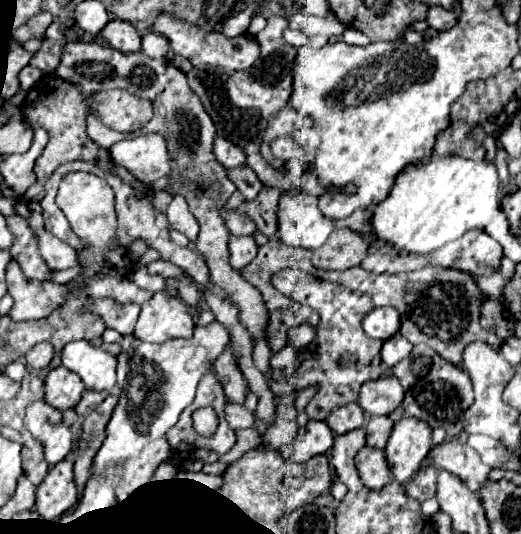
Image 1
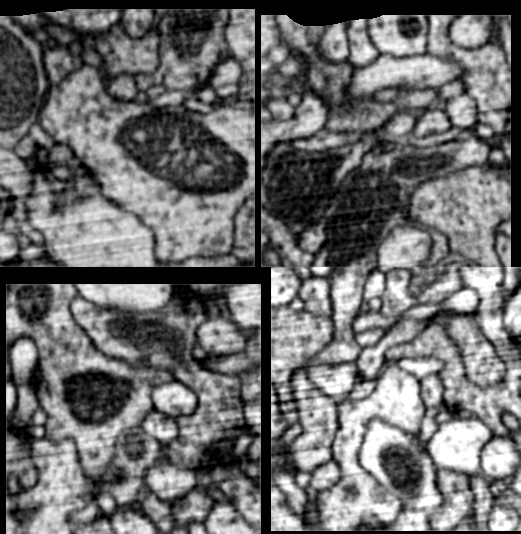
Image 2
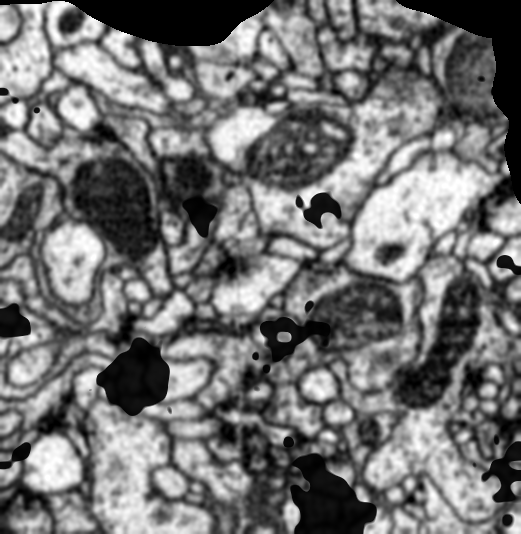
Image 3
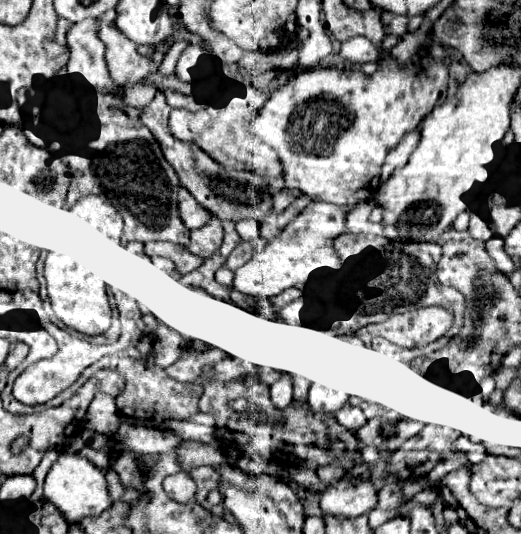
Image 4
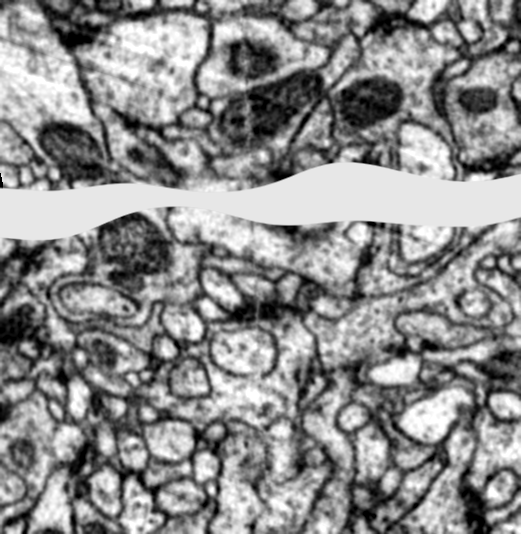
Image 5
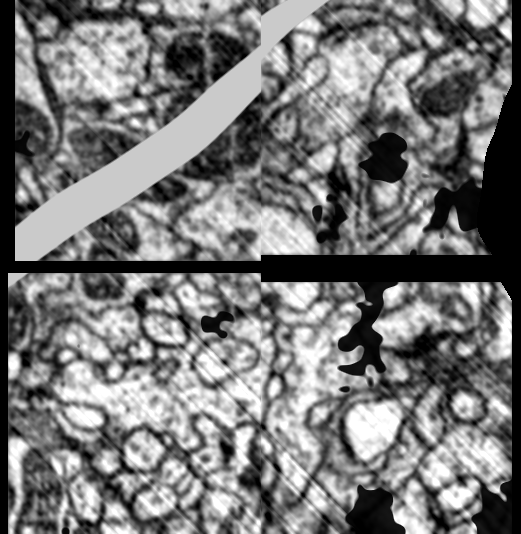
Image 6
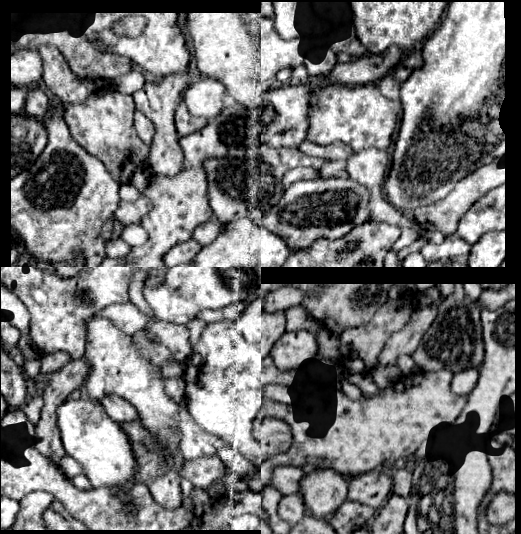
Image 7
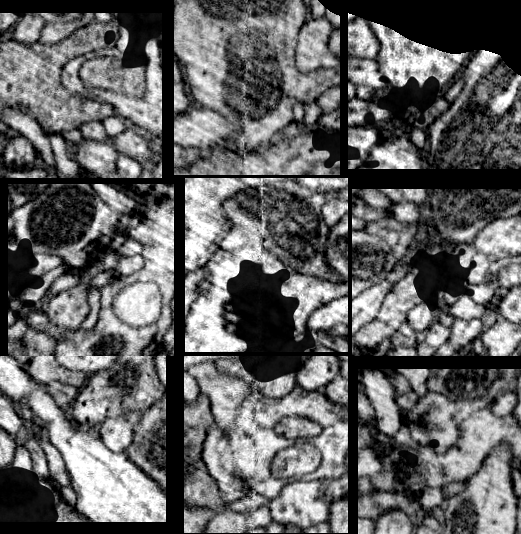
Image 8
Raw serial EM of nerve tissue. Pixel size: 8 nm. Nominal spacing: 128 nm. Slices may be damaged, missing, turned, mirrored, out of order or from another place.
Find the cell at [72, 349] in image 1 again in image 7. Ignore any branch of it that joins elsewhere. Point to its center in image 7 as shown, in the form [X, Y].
[94, 440]

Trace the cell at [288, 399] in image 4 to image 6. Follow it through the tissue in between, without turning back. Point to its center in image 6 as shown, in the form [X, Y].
[164, 303]

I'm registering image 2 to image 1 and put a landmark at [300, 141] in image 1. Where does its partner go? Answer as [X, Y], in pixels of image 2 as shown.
[249, 217]

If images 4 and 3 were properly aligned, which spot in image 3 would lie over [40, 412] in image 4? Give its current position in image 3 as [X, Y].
[25, 393]

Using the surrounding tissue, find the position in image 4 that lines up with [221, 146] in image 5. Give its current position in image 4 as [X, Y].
[281, 217]

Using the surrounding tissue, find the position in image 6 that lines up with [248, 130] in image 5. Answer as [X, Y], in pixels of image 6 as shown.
[233, 155]

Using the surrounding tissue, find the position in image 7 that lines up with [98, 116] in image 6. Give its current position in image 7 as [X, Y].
[336, 173]

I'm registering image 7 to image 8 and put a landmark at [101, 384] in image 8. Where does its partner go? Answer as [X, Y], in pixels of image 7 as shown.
[99, 349]

